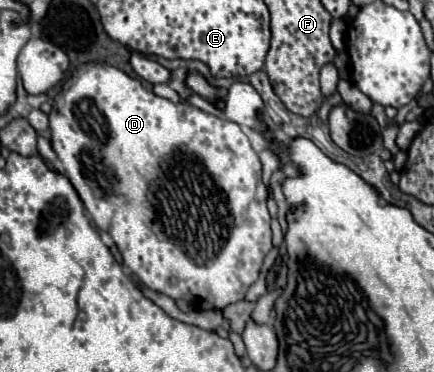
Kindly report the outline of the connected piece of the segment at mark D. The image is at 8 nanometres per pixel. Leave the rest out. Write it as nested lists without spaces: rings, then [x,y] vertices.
[[[83,63],[79,65],[69,81],[63,87],[63,101],[49,113],[51,123],[51,145],[57,157],[63,163],[63,171],[73,183],[75,191],[83,199],[89,217],[97,225],[99,231],[105,231],[115,241],[125,265],[131,267],[133,273],[139,275],[145,287],[163,293],[171,299],[187,299],[199,301],[207,299],[215,309],[225,309],[231,303],[243,301],[247,289],[257,281],[261,263],[265,255],[271,251],[271,217],[267,211],[267,189],[261,181],[261,161],[257,153],[251,149],[249,139],[233,121],[223,121],[215,115],[207,115],[189,103],[171,103],[163,97],[157,97],[153,91],[143,89],[139,79],[125,75],[121,69],[111,67],[107,63]]]

